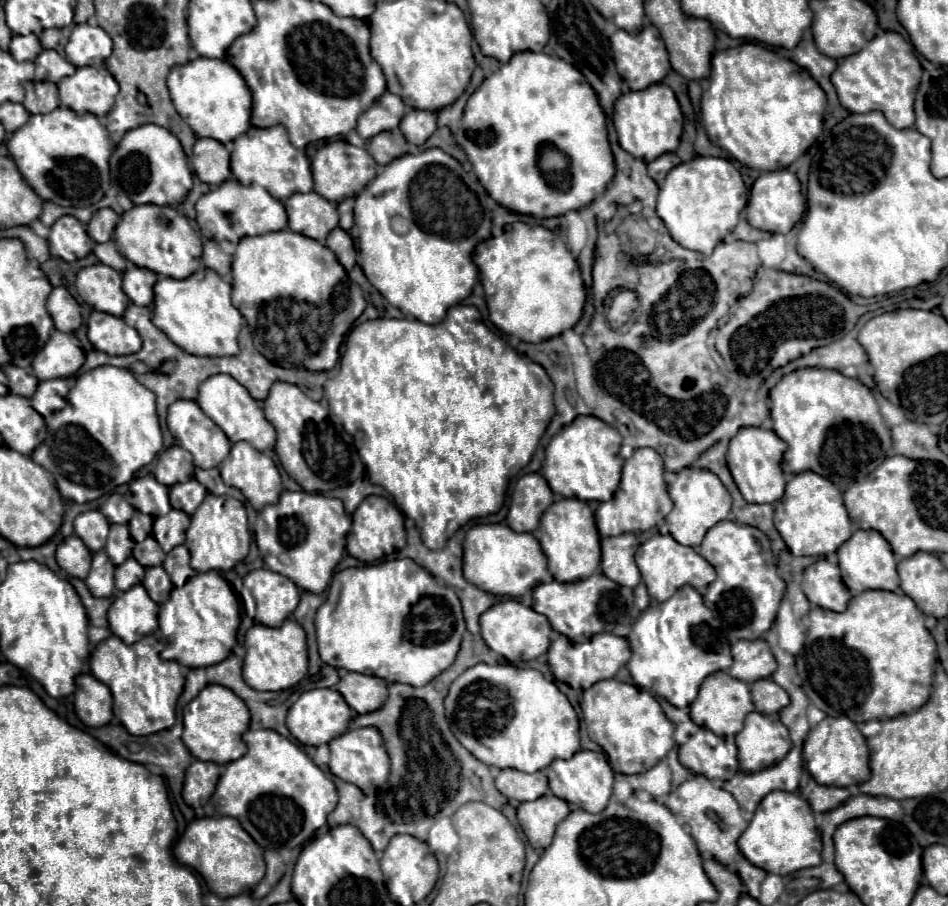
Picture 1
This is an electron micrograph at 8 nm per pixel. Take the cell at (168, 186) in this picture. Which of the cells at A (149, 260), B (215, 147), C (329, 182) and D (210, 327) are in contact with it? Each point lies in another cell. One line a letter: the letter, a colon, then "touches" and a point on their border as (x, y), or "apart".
A: touches (155, 204)
B: touches (190, 167)
C: apart
D: apart

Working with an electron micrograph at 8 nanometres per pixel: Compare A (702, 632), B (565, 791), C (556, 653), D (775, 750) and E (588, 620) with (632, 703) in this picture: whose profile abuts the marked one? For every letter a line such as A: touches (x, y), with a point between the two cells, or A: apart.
A: touches (645, 690)
B: touches (609, 762)
C: touches (598, 681)
D: apart
E: apart

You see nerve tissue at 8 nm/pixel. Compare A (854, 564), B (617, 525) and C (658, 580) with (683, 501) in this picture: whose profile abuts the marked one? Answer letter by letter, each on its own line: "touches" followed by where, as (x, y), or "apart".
A: apart
B: touches (671, 500)
C: touches (678, 541)

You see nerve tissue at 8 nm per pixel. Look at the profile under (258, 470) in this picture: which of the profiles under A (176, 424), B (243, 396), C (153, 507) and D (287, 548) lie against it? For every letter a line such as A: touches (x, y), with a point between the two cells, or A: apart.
A: touches (226, 455)
B: touches (252, 446)
C: apart
D: touches (271, 503)

